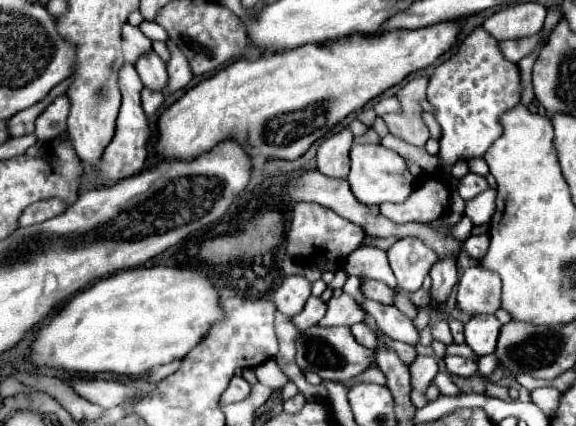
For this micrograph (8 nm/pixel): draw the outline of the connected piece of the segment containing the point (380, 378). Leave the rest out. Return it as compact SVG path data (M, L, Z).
M374 366L374 368L368 368L368 370L366 370L366 374L362 372L360 376L352 378L352 380L348 380L348 382L344 382L344 384L346 384L346 386L350 386L350 384L354 384L354 382L376 382L376 384L384 386L384 384L386 384L386 374L384 374L378 366Z

